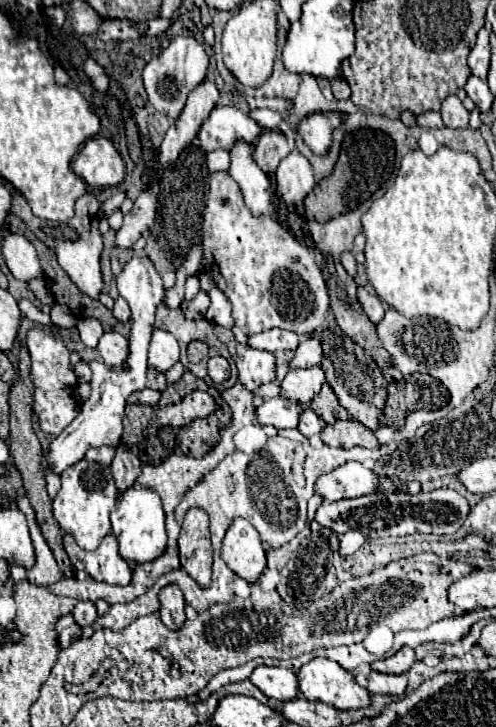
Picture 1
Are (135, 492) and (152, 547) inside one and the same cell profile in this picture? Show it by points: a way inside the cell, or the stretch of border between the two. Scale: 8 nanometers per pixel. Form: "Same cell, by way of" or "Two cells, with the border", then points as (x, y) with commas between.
Same cell, by way of (137, 538)

